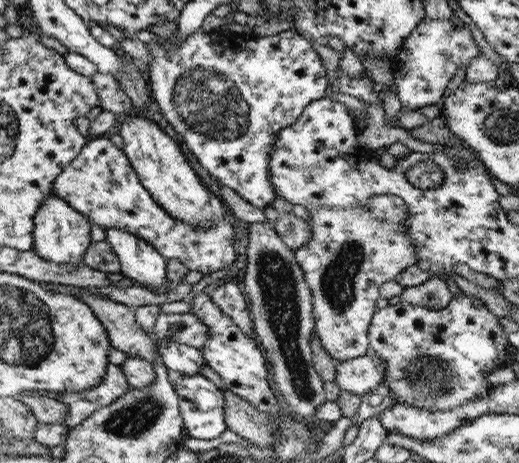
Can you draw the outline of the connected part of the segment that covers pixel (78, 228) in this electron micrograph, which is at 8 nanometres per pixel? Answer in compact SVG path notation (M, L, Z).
M50 195L42 203L35 216L35 233L33 251L42 258L58 264L83 264L83 258L91 245L92 223L64 199Z

